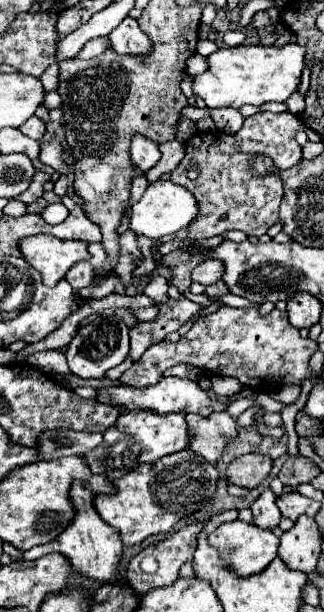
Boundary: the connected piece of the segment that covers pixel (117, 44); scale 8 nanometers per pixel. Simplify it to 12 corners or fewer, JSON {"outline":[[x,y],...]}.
{"outline":[[126,17],[110,33],[112,49],[120,55],[146,57],[150,37],[138,21]]}

